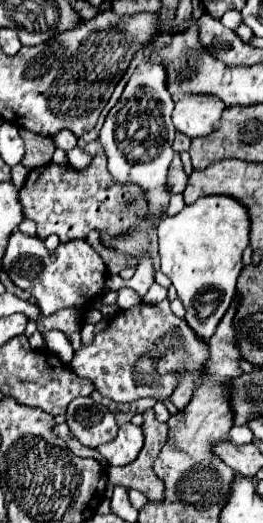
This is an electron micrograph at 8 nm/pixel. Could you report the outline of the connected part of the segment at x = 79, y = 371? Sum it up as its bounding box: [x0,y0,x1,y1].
[71,299,209,403]

